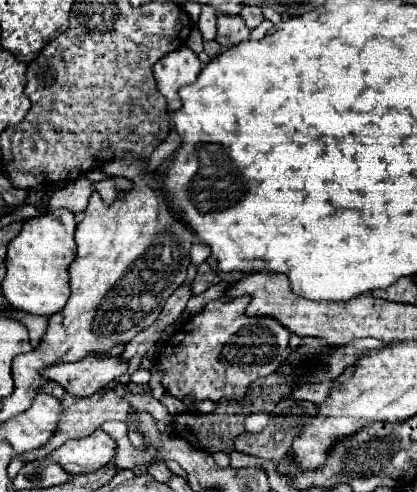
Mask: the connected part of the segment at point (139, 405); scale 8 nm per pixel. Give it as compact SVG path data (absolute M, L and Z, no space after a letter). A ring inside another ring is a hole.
M129 395L127 401L131 403L133 409L143 409L157 421L171 421L173 419L173 415L167 411L167 407L151 395Z

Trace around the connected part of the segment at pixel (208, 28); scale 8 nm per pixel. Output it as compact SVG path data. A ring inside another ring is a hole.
M203 5L201 15L199 15L199 21L197 21L203 39L215 39L215 35L217 35L215 19L217 19L217 11L213 7L209 7L209 5Z

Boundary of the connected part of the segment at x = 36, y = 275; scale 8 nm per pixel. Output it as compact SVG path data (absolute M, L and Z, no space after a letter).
M55 209L51 213L23 221L19 235L7 243L7 255L5 255L7 275L3 279L3 295L15 309L21 309L33 315L53 315L63 309L65 301L69 299L67 265L73 261L73 255L75 255L73 233L75 233L75 213L69 209Z

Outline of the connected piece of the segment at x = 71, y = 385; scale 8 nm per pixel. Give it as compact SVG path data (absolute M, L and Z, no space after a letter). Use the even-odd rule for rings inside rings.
M91 353L73 363L57 363L41 371L47 379L63 385L71 395L93 395L107 387L113 379L127 373L129 361L123 355L99 355Z

